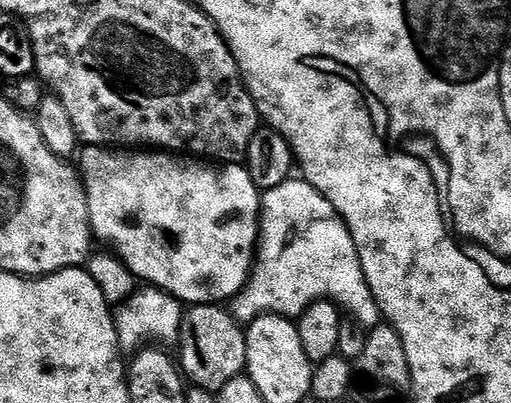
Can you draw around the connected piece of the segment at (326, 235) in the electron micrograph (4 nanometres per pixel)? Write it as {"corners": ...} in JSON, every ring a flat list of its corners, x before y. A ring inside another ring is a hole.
{"corners":[[293,178,263,193,260,202,260,239,254,253,252,275,248,284,231,301,230,311,237,320,251,322,265,314,298,318,313,302,330,300,337,308,348,312,353,321,365,330,381,323,380,308,362,274,362,262,346,222,330,206,330,202,303,178]]}

